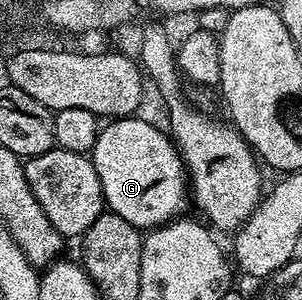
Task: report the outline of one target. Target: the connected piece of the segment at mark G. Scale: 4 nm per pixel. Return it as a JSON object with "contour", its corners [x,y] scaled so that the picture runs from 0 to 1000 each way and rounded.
{"contour":[[[460,387],[427,393],[384,393],[354,403],[325,437],[325,463],[305,503],[305,537],[318,573],[331,587],[338,657],[361,710],[411,720],[424,747],[454,767],[493,773],[517,753],[546,753],[550,743],[579,737],[589,713],[623,687],[623,597],[616,550],[606,547],[576,463],[533,417],[507,420]]]}

